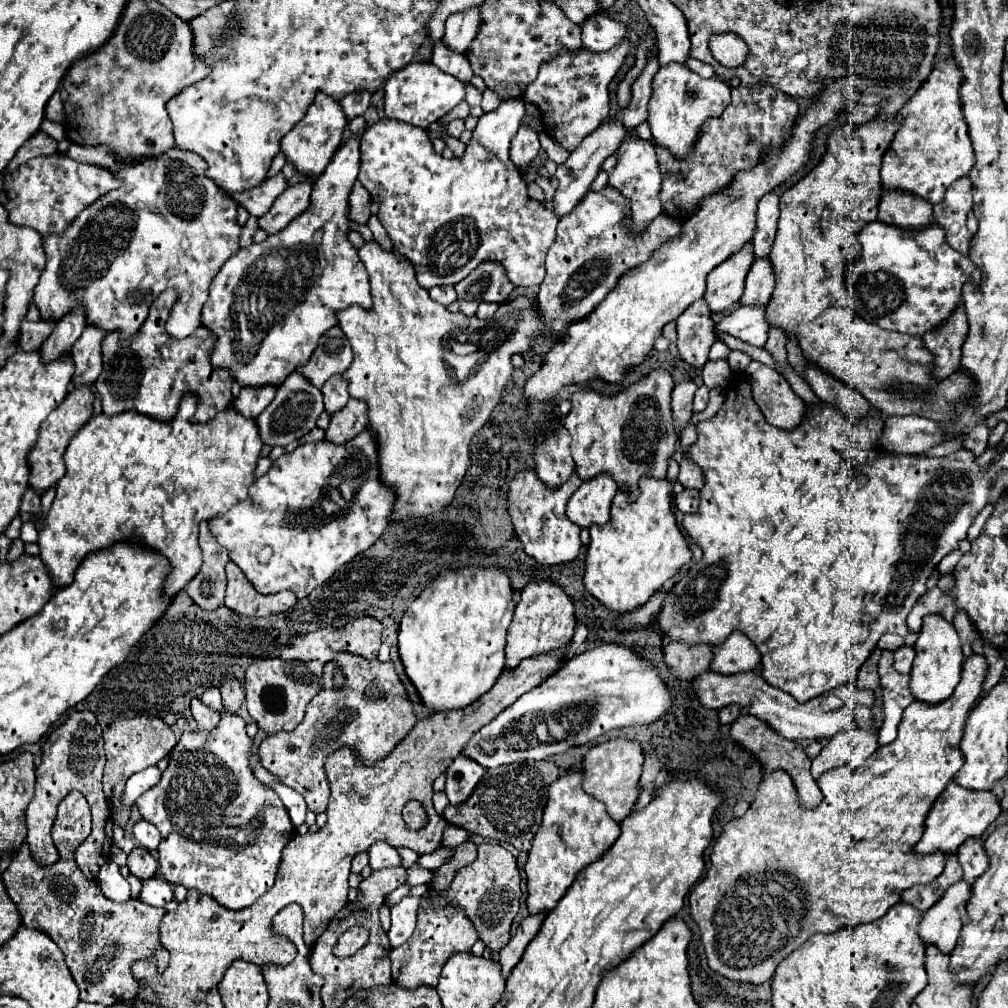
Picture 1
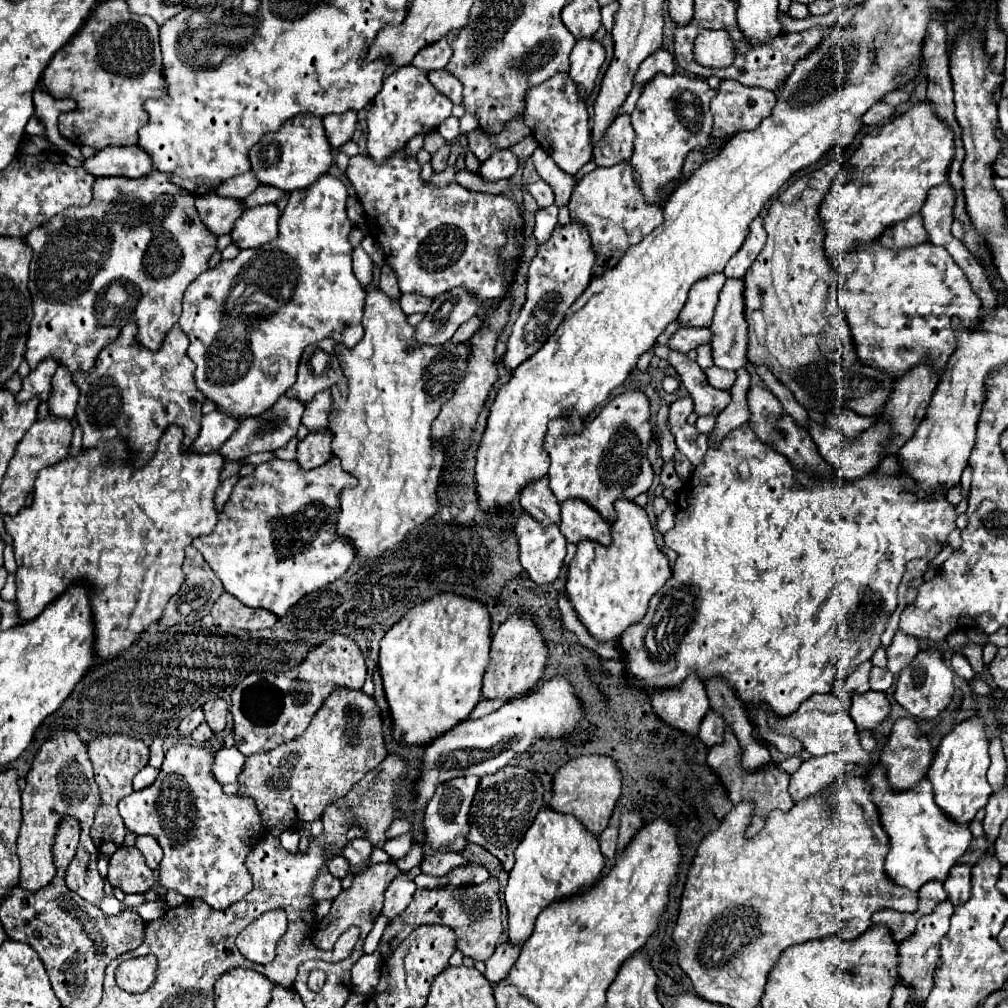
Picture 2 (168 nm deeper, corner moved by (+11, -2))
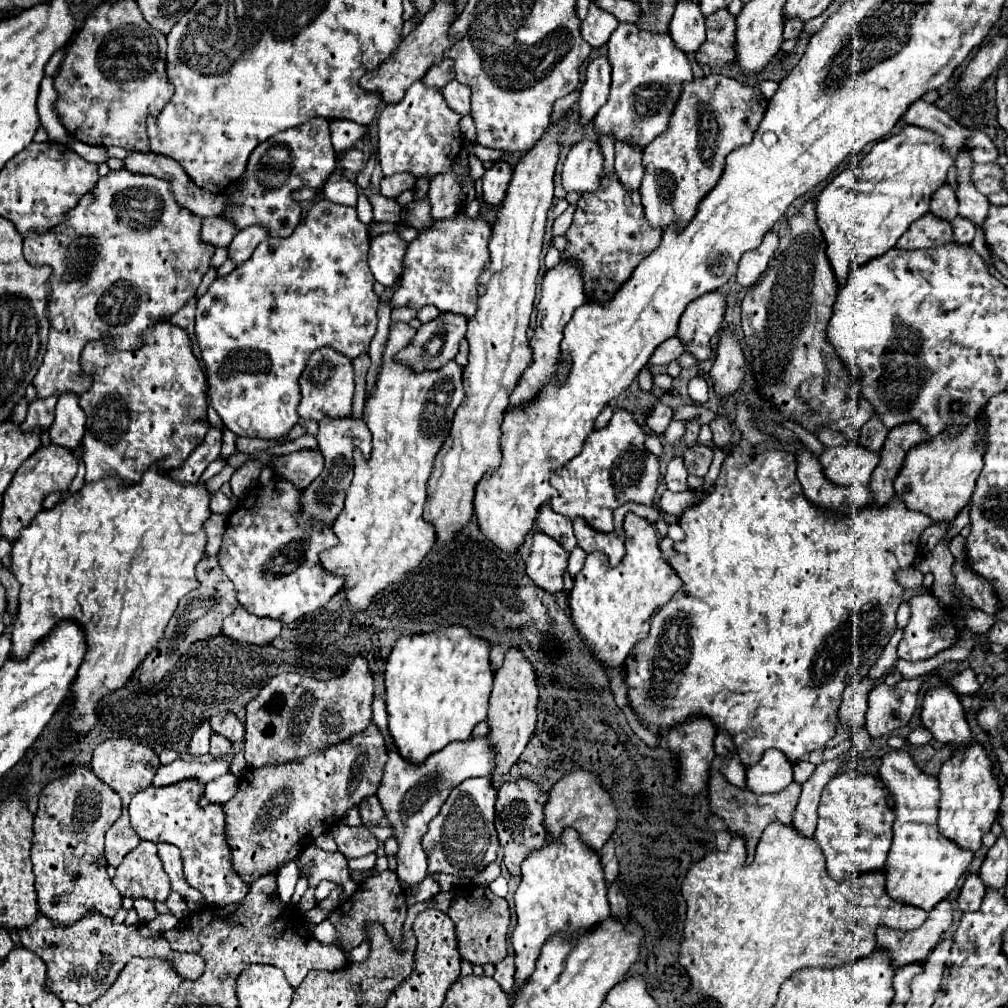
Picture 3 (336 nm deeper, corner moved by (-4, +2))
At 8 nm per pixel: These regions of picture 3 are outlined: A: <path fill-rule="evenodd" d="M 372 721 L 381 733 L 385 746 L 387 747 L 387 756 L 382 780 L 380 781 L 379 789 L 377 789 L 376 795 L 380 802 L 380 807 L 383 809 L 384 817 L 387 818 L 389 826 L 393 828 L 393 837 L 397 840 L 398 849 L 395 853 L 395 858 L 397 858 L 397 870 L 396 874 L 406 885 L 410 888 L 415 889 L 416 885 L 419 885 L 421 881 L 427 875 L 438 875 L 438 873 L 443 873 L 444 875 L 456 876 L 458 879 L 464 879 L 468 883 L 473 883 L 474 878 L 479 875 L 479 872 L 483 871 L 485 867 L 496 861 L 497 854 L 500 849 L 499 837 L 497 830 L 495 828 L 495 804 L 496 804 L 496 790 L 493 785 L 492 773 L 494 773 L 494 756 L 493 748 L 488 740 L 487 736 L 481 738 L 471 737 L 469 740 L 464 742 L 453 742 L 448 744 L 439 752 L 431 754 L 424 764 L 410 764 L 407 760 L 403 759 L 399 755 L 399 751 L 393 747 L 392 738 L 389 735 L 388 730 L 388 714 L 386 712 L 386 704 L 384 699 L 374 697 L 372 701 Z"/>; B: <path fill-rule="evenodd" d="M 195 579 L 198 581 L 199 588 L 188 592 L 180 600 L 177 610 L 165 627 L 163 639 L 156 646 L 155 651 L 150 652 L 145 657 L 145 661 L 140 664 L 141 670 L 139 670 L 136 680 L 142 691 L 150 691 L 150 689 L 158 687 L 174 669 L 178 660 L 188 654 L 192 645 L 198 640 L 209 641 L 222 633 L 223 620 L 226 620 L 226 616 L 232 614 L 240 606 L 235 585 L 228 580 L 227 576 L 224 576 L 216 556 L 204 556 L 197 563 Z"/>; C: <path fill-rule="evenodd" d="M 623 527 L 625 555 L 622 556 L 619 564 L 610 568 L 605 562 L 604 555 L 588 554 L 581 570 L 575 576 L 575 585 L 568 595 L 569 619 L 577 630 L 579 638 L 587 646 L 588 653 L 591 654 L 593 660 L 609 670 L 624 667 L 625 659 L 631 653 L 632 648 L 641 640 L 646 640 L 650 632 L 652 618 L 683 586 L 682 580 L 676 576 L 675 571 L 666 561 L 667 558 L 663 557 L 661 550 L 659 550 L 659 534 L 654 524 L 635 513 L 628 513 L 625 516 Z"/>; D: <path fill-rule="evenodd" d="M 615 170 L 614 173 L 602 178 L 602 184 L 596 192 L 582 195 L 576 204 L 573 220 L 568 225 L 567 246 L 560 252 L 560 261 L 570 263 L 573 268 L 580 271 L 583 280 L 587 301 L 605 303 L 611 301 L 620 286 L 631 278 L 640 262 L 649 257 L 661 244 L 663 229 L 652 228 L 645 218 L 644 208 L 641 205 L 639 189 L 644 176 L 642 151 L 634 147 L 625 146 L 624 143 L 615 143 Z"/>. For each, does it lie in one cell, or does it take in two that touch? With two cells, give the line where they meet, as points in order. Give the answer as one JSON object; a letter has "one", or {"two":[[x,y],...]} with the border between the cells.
{"A":{"two":[[491,775],[475,776],[459,783],[430,820],[421,839],[428,874]]},"B":"one","C":"one","D":{"two":[[614,172],[615,177],[625,188],[631,191],[636,190]]}}

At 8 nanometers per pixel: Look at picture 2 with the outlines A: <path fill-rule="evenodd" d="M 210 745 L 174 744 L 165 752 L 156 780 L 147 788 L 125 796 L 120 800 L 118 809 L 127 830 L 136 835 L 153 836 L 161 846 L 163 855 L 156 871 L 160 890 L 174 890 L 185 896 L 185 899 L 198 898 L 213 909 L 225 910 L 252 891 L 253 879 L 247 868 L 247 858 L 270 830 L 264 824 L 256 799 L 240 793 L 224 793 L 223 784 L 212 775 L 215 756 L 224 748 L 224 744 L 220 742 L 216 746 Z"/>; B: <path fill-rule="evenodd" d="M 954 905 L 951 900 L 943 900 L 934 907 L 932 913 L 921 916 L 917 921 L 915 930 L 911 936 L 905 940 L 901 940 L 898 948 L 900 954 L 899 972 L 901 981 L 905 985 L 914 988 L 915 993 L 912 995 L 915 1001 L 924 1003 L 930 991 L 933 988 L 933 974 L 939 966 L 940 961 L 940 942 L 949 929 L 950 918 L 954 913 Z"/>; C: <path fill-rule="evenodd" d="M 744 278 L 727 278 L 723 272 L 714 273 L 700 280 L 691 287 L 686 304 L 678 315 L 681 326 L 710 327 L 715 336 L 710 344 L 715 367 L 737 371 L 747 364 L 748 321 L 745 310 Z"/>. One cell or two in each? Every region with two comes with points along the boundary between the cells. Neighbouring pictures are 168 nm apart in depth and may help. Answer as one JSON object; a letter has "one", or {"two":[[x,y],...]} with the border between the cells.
{"A":"one","B":"one","C":{"two":[[727,278],[719,291],[710,326]]}}

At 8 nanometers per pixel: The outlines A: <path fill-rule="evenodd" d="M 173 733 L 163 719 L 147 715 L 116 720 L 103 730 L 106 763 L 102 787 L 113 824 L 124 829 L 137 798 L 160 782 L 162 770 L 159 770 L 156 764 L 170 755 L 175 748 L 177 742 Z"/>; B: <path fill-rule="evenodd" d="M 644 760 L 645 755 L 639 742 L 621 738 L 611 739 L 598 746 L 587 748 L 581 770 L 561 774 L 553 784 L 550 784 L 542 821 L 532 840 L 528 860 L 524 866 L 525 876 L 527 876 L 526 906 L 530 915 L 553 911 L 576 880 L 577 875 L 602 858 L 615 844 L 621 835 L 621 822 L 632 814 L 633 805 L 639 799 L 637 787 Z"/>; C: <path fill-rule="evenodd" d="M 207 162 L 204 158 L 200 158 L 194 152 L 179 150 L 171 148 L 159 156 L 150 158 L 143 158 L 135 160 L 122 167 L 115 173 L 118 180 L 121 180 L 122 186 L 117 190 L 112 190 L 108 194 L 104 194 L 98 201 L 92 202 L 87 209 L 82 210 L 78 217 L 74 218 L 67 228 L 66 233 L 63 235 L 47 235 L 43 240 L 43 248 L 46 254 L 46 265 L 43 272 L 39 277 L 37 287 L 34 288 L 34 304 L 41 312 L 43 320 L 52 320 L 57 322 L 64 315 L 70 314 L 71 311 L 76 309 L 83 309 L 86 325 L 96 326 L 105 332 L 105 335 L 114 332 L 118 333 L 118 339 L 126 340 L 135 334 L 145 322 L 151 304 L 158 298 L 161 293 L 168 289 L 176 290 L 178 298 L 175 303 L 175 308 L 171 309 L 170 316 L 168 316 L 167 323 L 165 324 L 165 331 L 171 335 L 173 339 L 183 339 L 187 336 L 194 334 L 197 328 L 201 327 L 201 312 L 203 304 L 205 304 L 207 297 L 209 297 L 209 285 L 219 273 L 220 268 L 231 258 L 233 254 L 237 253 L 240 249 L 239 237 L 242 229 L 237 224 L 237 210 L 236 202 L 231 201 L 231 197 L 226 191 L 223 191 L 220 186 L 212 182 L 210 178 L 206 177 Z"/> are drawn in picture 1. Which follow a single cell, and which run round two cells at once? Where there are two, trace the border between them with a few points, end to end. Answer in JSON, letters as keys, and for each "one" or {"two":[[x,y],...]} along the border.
{"A":{"two":[[155,766],[149,766],[137,771],[125,782],[121,798],[130,807]]},"B":{"two":[[581,770],[580,785],[582,788],[598,799],[605,806],[607,814],[619,825]]},"C":"one"}

